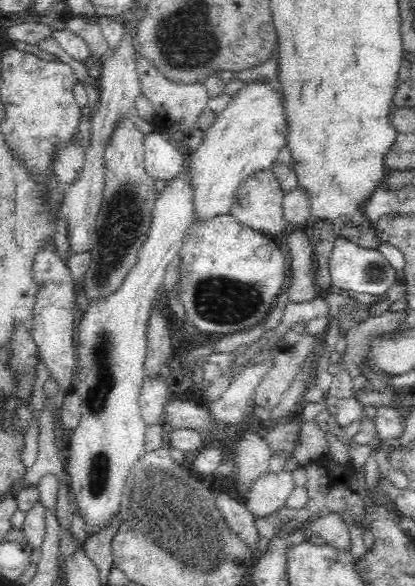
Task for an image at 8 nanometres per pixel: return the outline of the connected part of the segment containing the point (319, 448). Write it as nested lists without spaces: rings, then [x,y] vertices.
[[[315,421],[302,422],[299,430],[298,445],[284,470],[293,471],[299,465],[309,465],[318,457],[328,455],[330,450],[327,433]]]

